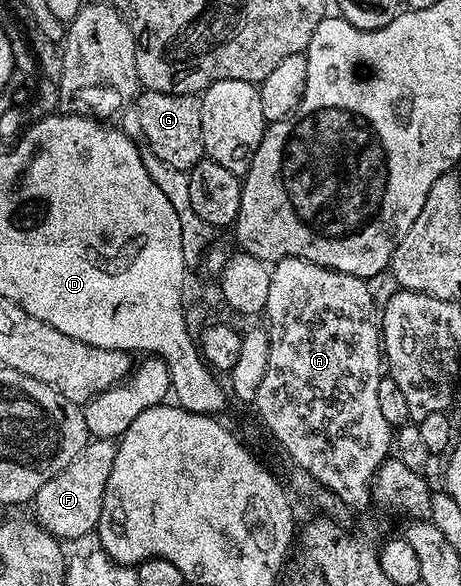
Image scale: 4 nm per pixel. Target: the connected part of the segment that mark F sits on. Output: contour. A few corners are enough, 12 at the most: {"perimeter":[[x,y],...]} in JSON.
{"perimeter":[[116,443],[87,447],[34,496],[57,539],[99,525]]}

